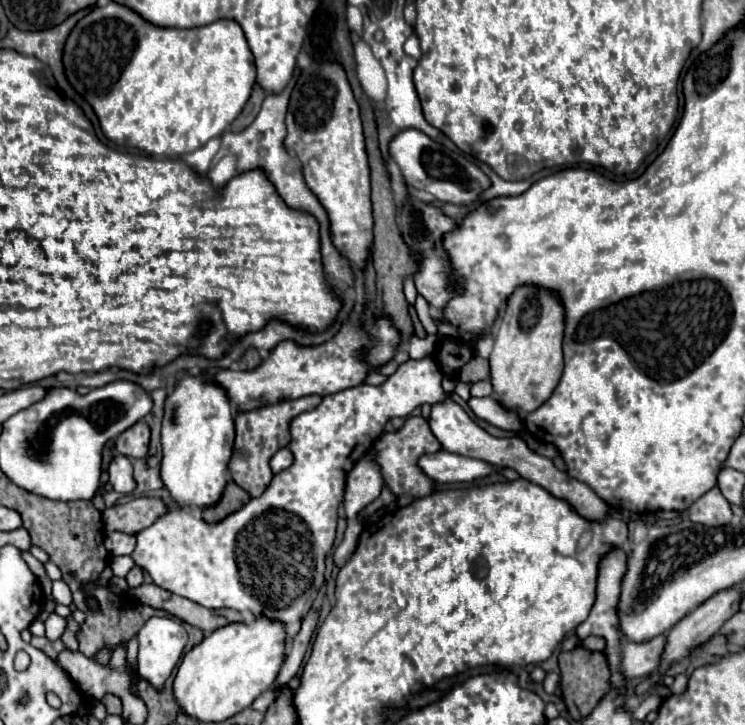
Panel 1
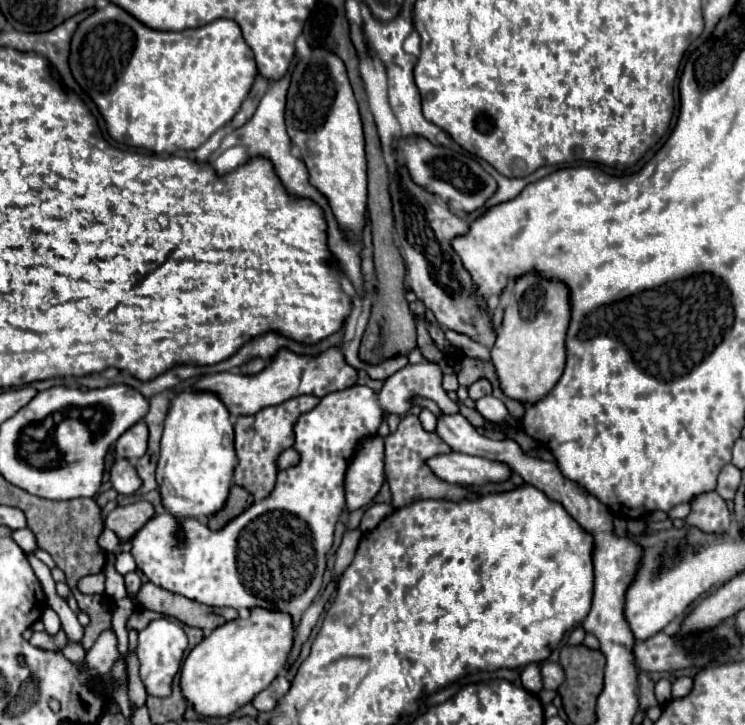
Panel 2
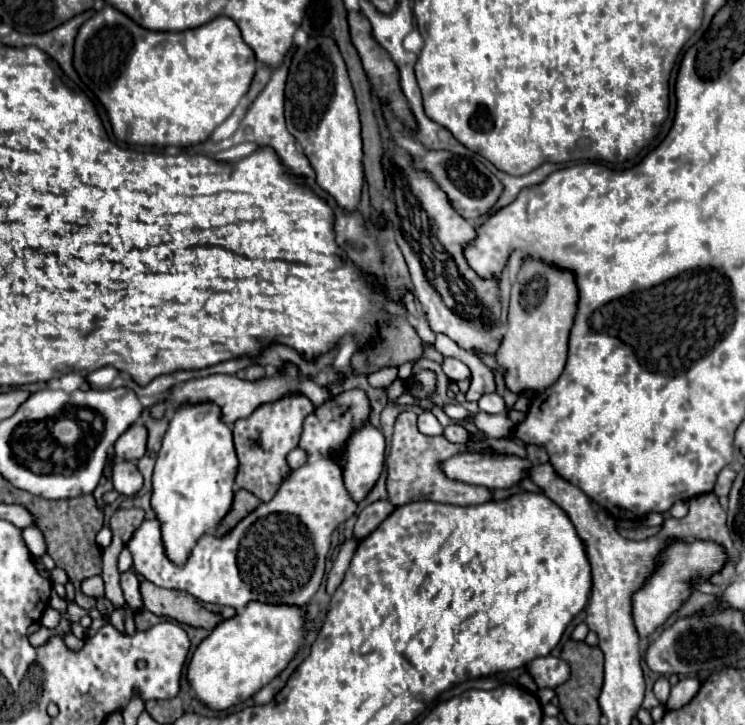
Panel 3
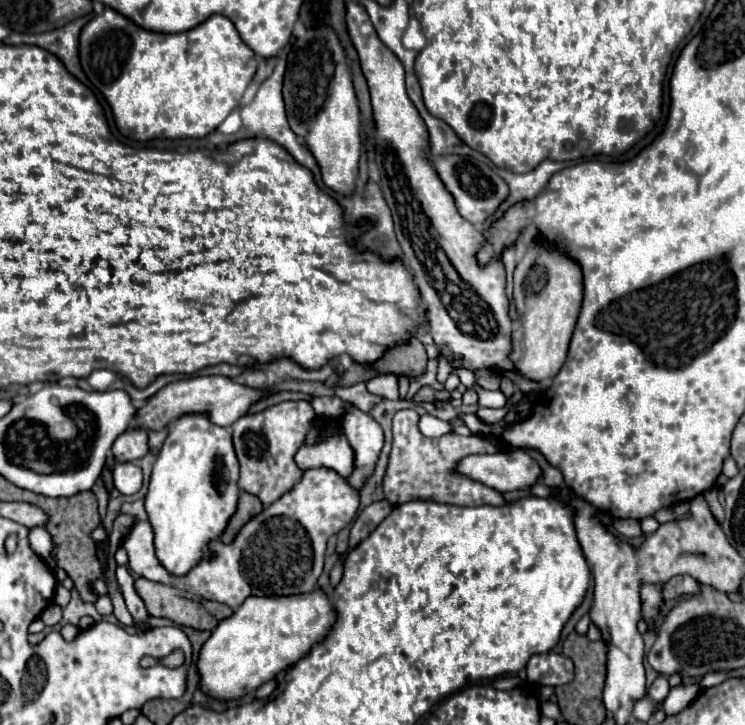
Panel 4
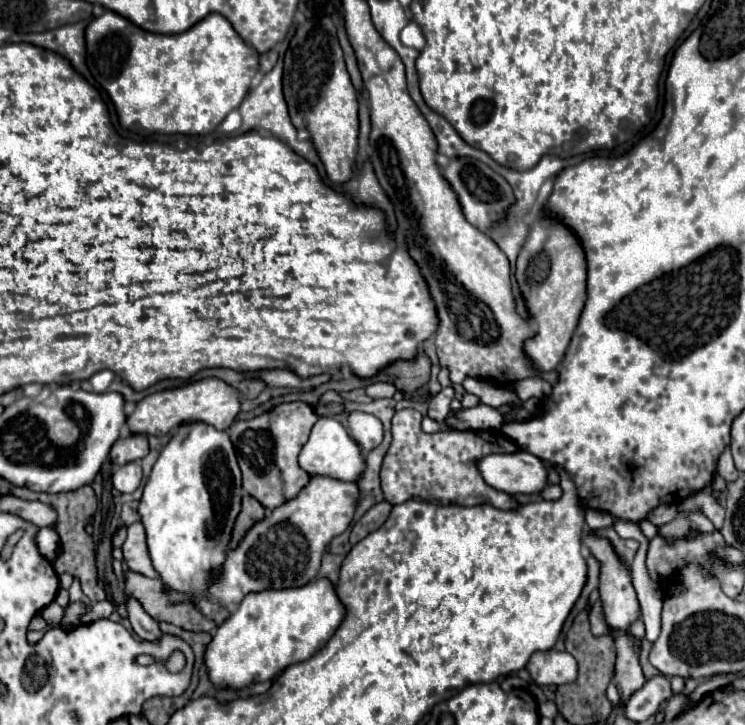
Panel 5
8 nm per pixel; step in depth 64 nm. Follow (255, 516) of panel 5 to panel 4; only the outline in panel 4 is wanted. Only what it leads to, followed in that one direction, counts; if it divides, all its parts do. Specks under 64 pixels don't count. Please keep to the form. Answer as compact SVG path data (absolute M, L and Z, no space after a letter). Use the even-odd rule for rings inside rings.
M242 492L240 498L238 498L238 508L236 508L232 520L228 522L228 528L224 530L224 536L220 536L220 540L222 540L222 542L232 542L234 536L236 536L236 532L238 532L252 516L256 516L260 510L262 510L262 502L260 502L256 496L252 496L252 494L248 494L248 492Z

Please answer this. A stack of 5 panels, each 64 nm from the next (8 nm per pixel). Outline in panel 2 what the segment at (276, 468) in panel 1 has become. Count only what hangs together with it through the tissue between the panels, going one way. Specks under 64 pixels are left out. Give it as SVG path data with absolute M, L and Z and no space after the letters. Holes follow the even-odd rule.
M288 448L288 450L284 450L284 452L278 456L278 460L276 460L276 464L278 464L278 470L286 470L286 468L294 466L296 462L298 462L298 452L296 452L294 448Z

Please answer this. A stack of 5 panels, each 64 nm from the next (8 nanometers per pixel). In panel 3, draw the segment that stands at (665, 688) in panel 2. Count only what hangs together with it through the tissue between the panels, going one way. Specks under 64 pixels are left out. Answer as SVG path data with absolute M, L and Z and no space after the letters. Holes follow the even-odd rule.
M658 678L656 680L656 684L654 684L654 694L656 694L656 698L662 702L662 704L666 704L668 702L668 696L670 696L670 682L668 682L668 678Z

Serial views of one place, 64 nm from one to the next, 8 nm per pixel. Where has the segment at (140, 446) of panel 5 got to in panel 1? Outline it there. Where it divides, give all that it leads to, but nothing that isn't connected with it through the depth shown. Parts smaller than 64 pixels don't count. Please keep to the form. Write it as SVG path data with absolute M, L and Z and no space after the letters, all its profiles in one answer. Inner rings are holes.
M144 420L136 422L128 432L122 432L116 438L116 450L128 458L142 458L148 454L148 442L150 442L150 428Z

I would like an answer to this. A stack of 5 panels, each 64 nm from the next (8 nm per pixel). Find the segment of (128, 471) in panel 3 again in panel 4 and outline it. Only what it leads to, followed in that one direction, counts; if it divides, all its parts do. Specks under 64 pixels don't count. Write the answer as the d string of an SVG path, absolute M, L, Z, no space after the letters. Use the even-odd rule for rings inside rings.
M134 462L116 464L112 474L114 474L114 488L122 494L136 494L142 488L142 470Z

